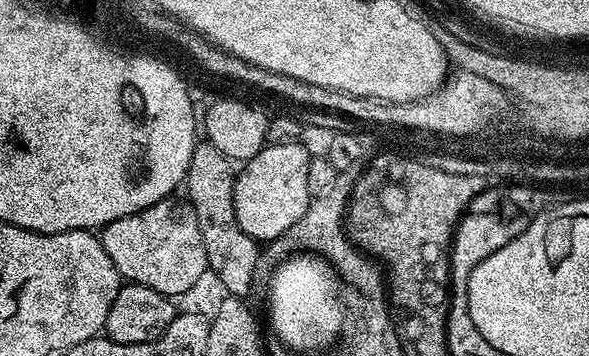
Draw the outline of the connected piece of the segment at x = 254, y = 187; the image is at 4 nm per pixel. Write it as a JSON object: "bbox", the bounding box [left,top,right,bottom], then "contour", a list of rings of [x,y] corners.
{"bbox":[234,141,312,244],"contour":[[[301,141],[265,145],[237,171],[234,180],[236,220],[255,242],[267,244],[286,234],[309,206],[308,164],[312,157]]]}

